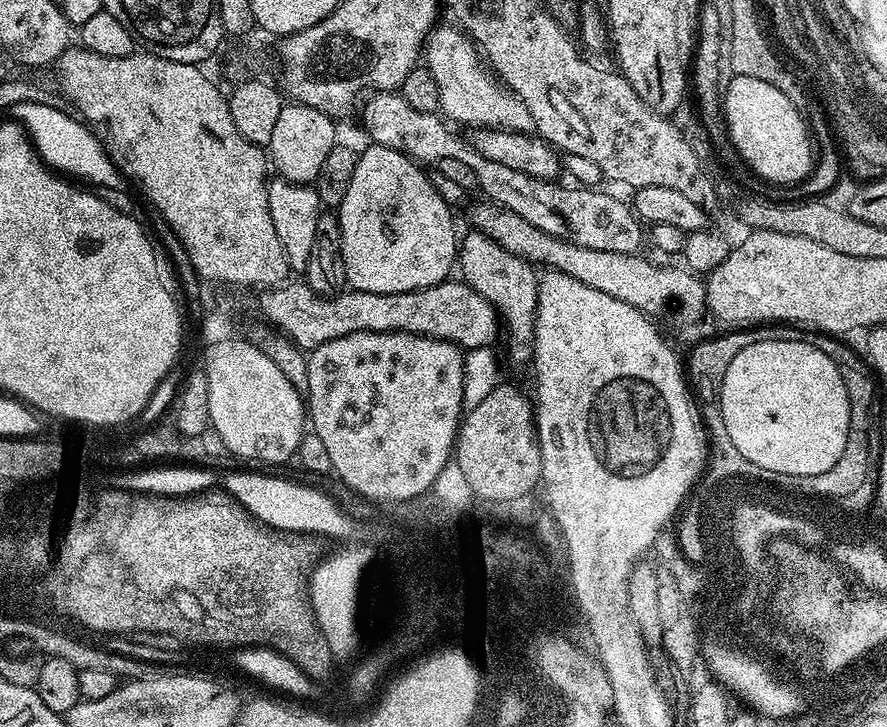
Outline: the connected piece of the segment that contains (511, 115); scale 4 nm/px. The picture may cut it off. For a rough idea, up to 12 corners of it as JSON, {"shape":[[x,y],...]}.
{"shape":[[459,27],[422,49],[440,112],[469,129],[528,132],[526,106]]}

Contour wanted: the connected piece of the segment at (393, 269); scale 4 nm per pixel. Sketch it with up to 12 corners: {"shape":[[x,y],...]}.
{"shape":[[369,143],[338,209],[347,283],[449,279],[453,209],[431,175]]}

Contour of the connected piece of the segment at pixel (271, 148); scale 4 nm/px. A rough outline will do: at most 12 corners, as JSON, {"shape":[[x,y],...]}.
{"shape":[[285,103],[266,146],[279,179],[311,185],[338,143],[333,117]]}

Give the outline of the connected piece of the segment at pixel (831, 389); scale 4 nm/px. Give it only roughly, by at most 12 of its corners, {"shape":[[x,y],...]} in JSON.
{"shape":[[746,346],[718,411],[738,454],[818,475],[846,450],[838,366]]}

